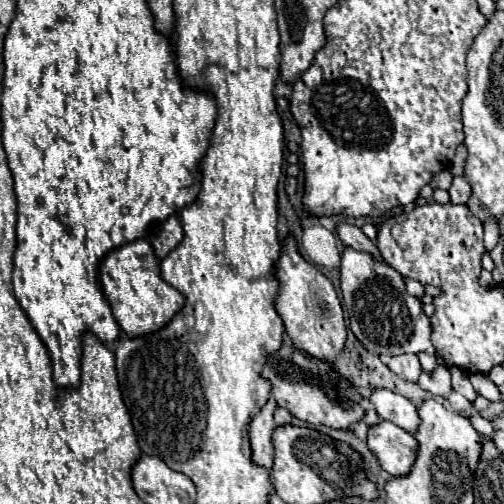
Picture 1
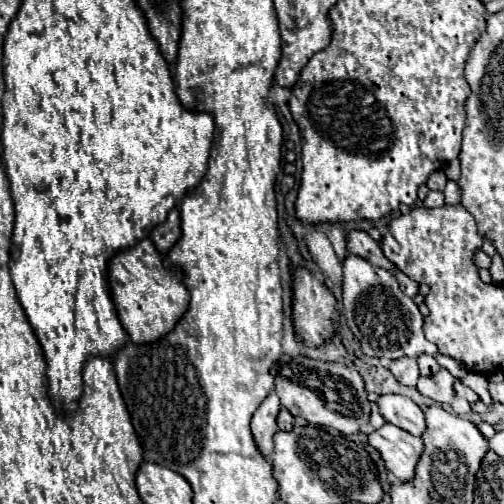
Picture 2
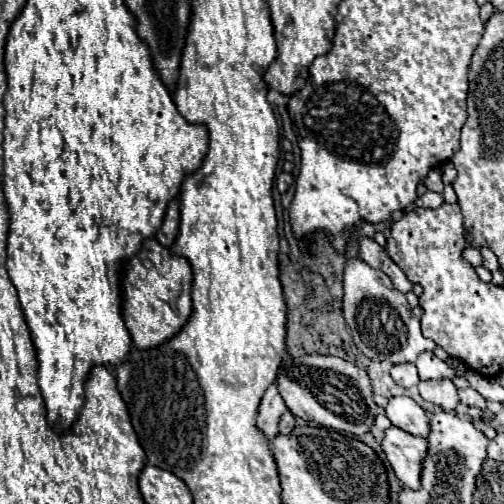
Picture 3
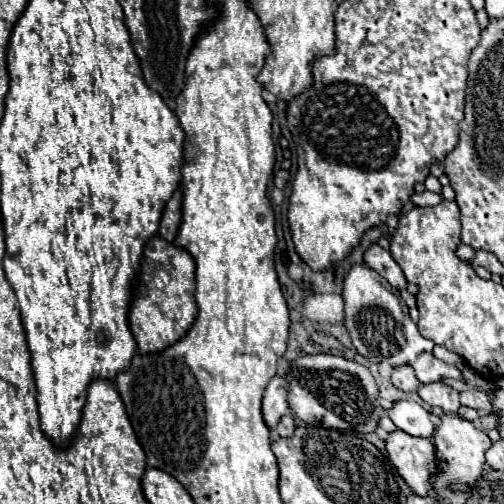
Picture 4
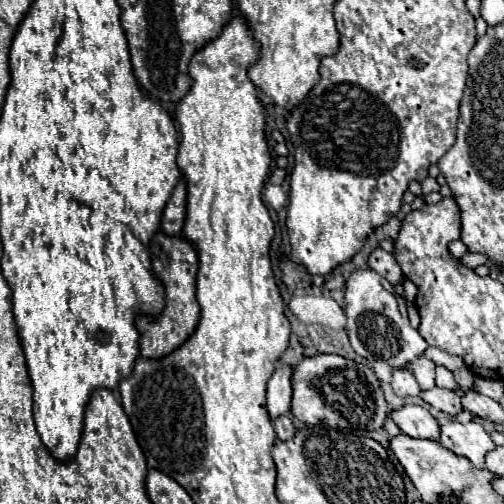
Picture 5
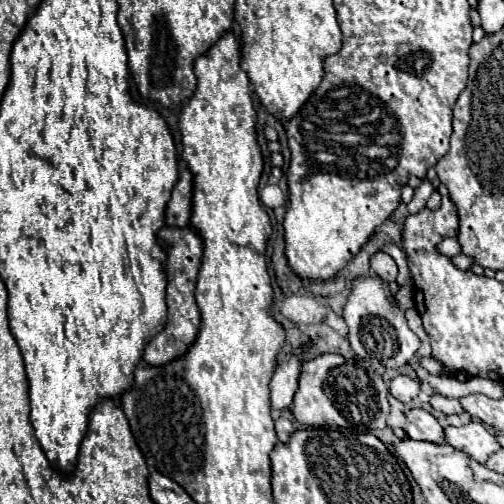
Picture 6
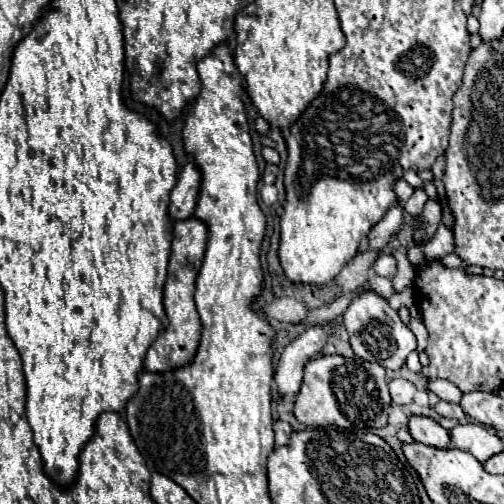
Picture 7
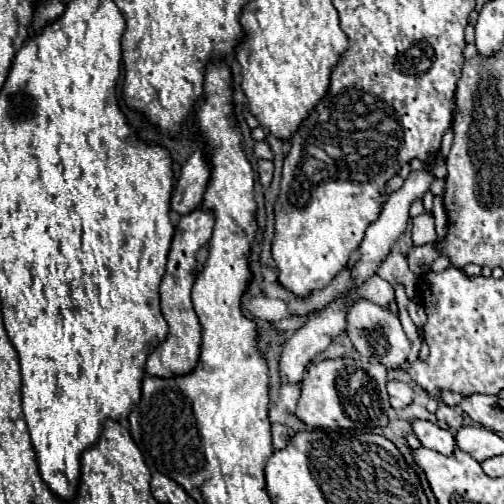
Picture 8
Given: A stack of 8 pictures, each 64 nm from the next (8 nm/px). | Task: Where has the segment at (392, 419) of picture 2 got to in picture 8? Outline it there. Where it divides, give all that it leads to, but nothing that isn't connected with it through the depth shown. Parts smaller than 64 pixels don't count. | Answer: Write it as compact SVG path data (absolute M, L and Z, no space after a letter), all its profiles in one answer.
M414 420L412 428L414 428L414 432L416 432L416 436L418 436L418 440L422 442L424 448L436 450L444 456L450 456L458 450L454 434L450 430L442 430L436 424L426 422L426 420Z

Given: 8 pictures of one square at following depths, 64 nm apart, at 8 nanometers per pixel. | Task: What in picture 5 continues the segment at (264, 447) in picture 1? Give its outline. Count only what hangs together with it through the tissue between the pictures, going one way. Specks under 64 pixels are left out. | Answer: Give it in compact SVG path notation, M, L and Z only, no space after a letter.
M284 364L280 366L270 382L268 382L268 394L266 394L266 406L270 418L278 418L282 414L290 412L290 400L292 400L292 366Z

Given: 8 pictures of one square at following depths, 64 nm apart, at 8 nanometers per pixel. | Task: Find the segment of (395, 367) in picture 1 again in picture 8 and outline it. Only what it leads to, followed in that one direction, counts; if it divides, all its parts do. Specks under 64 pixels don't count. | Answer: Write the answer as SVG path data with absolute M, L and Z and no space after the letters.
M388 382L388 394L390 394L390 404L394 410L406 408L414 400L414 390L404 384L404 382Z

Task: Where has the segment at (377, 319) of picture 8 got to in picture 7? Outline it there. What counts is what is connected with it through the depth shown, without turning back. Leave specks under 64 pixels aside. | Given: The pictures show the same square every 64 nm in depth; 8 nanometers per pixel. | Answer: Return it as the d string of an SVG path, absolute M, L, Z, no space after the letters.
M364 292L352 300L348 310L342 316L342 322L348 330L350 344L356 356L368 362L376 362L388 370L398 370L406 364L406 356L416 350L416 336L412 330L398 318L394 310L390 310L388 302L374 292Z

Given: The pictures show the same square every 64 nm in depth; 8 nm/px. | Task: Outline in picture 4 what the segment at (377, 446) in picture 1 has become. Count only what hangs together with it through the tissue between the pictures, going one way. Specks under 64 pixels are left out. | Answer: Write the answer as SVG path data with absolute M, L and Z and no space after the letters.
M402 430L388 434L386 452L414 494L426 496L438 476L436 446L430 438L414 438Z

